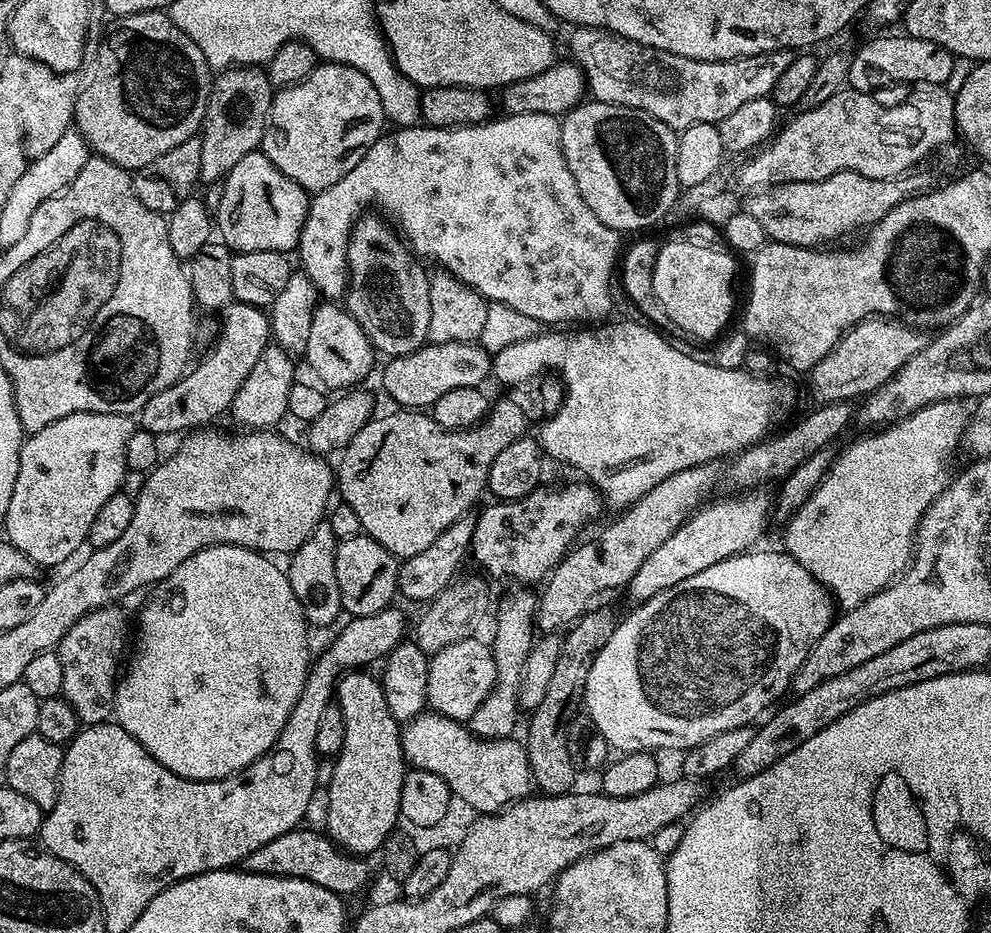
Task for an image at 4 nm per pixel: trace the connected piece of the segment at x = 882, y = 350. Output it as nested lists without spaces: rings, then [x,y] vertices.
[[[884,314],[869,316],[849,328],[840,341],[829,350],[826,358],[807,373],[808,388],[817,405],[839,404],[863,398],[878,390],[897,372],[906,361],[914,358],[918,350],[928,345],[929,337],[923,331],[913,330],[903,320],[889,318]]]

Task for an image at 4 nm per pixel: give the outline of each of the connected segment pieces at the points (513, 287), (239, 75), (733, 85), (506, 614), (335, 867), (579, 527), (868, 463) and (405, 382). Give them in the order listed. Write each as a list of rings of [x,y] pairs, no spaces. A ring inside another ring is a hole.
[[[504,114],[499,118],[458,128],[413,126],[385,131],[346,178],[309,199],[298,245],[298,268],[314,282],[325,301],[336,302],[345,295],[348,235],[366,210],[372,209],[394,221],[417,257],[429,256],[440,264],[436,266],[457,276],[485,300],[510,306],[518,314],[534,318],[537,325],[576,326],[607,317],[604,315],[612,308],[612,284],[614,288],[622,236],[598,222],[594,210],[582,202],[574,174],[570,174],[562,154],[560,120],[550,114]]]
[[[260,66],[225,68],[213,79],[204,123],[198,133],[202,142],[201,185],[223,180],[246,154],[259,149],[273,95],[274,86],[268,80],[267,71]]]
[[[604,28],[571,29],[571,59],[584,72],[591,99],[654,114],[666,126],[683,130],[695,124],[719,124],[726,114],[754,98],[771,96],[774,82],[790,67],[793,49],[743,56],[737,60],[695,60],[647,48]]]
[[[516,590],[513,596],[508,596],[500,604],[496,612],[496,629],[492,632],[490,647],[496,663],[496,681],[490,694],[474,710],[474,714],[466,722],[467,728],[482,740],[507,740],[516,728],[516,719],[522,715],[520,706],[520,679],[522,666],[530,654],[534,643],[534,625],[536,622],[536,606],[538,603],[531,591]]]
[[[301,826],[274,838],[274,842],[266,842],[266,846],[258,846],[242,862],[245,872],[266,874],[267,876],[285,876],[286,878],[302,878],[306,882],[314,882],[314,886],[326,886],[326,890],[337,892],[341,898],[348,898],[351,892],[360,892],[368,884],[368,860],[355,854],[349,854],[323,831],[315,832],[309,826]]]
[[[579,483],[564,484],[561,488],[541,486],[517,500],[492,502],[489,508],[478,512],[470,556],[485,572],[483,575],[516,584],[512,586],[539,585],[547,580],[577,543],[576,535],[583,530],[584,523],[602,509],[602,497],[596,487]],[[544,504],[553,504],[556,508],[544,508]]]
[[[939,400],[897,424],[864,434],[868,436],[854,441],[841,456],[839,453],[833,459],[820,485],[787,521],[788,533],[783,545],[787,555],[793,556],[815,580],[829,589],[839,603],[841,600],[845,609],[854,608],[875,592],[887,588],[908,567],[914,551],[916,528],[926,509],[950,483],[948,467],[956,448],[958,452],[961,447],[970,421],[970,408],[966,405],[964,400]]]
[[[431,342],[425,343],[423,348],[414,350],[405,356],[393,356],[387,361],[388,364],[384,368],[384,392],[393,400],[393,405],[399,406],[404,410],[428,410],[431,409],[434,402],[438,402],[438,398],[442,398],[442,394],[447,394],[450,390],[458,390],[458,386],[470,386],[471,388],[479,388],[485,382],[484,379],[489,379],[492,370],[493,357],[487,352],[485,348],[480,347],[476,342],[442,342],[441,344],[434,344]]]

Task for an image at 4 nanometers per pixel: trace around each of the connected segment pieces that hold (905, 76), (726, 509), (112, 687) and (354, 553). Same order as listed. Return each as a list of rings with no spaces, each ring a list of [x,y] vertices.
[[[899,34],[900,36],[880,36],[877,40],[868,40],[860,49],[851,53],[849,62],[849,72],[847,83],[850,85],[851,91],[875,93],[875,88],[880,88],[883,84],[900,84],[905,80],[908,86],[918,84],[943,84],[947,85],[950,78],[950,70],[952,69],[952,61],[954,59],[951,52],[946,51],[942,46],[938,46],[933,40],[923,40],[922,38],[914,38],[907,34]]]
[[[748,490],[743,494],[732,495],[736,496],[716,500],[713,504],[705,503],[699,510],[692,512],[681,528],[674,530],[674,534],[670,534],[670,538],[666,538],[666,542],[662,542],[662,546],[658,546],[658,550],[654,550],[654,554],[650,554],[650,558],[646,558],[642,566],[638,566],[638,572],[626,585],[626,593],[628,592],[632,602],[643,602],[654,598],[654,594],[670,586],[678,586],[678,582],[686,582],[686,578],[694,578],[694,574],[702,574],[702,570],[707,570],[709,566],[714,566],[731,556],[739,556],[740,553],[749,551],[755,545],[752,543],[763,534],[764,527],[768,524],[770,500],[768,504],[768,496],[764,490]]]
[[[107,606],[94,609],[70,630],[56,645],[56,657],[62,662],[64,681],[62,695],[66,702],[78,714],[81,725],[103,724],[113,719],[116,710],[116,686],[121,675],[120,655],[124,652],[124,643],[128,640],[128,620],[120,606]]]
[[[361,534],[339,541],[336,546],[334,571],[338,573],[338,594],[342,594],[342,609],[349,617],[387,613],[392,599],[397,599],[398,574],[400,573],[397,557],[392,556],[390,550],[386,550],[386,546],[382,546],[374,538]]]

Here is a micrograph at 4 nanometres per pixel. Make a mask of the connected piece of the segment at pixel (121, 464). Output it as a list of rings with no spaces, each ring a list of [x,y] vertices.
[[[79,412],[78,414],[67,415],[66,418],[59,419],[58,422],[51,423],[50,426],[43,427],[40,432],[33,433],[19,454],[18,476],[14,482],[14,491],[10,496],[10,503],[7,507],[6,518],[2,522],[5,528],[5,539],[16,549],[21,550],[32,562],[39,567],[56,566],[66,561],[81,545],[87,543],[90,525],[94,522],[95,515],[102,508],[106,499],[112,497],[122,487],[123,477],[127,472],[126,444],[129,435],[134,431],[133,421],[126,416],[102,414],[101,412]]]

